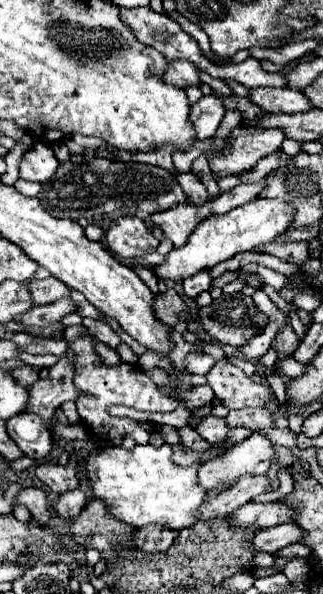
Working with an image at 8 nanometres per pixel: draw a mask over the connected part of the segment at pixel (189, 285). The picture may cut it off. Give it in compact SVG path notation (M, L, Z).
M204 270L204 272L198 272L198 274L194 274L194 276L190 276L190 278L186 278L186 280L182 282L184 294L186 294L188 298L196 300L200 292L204 292L204 290L210 288L210 282L212 282L212 278L210 278L210 274L208 274L206 270Z

